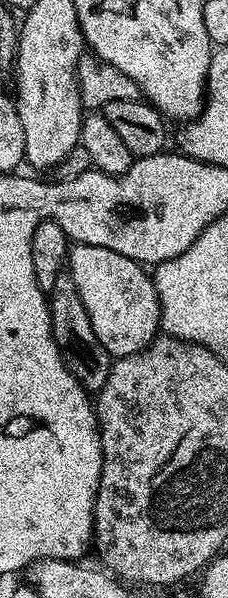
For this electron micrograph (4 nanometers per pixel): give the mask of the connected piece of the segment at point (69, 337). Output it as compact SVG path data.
M67 272L60 274L50 291L48 310L51 312L52 335L60 348L68 353L67 363L72 375L88 393L99 393L99 390L105 386L106 377L109 376L112 357L94 336L94 328L90 324L86 304L82 304L82 296L78 296L78 284L74 284L71 274Z

